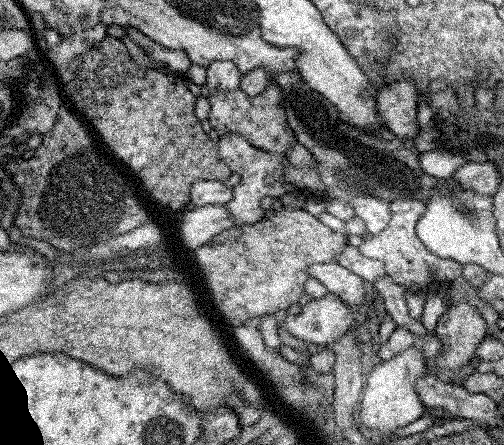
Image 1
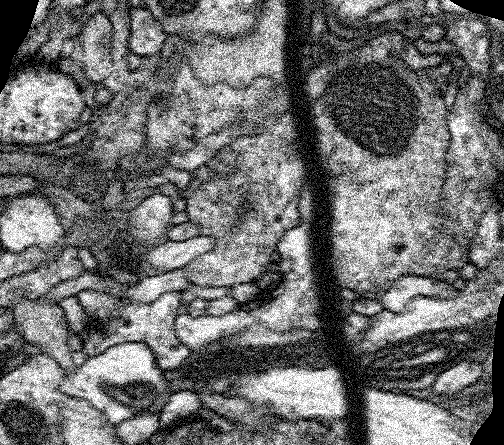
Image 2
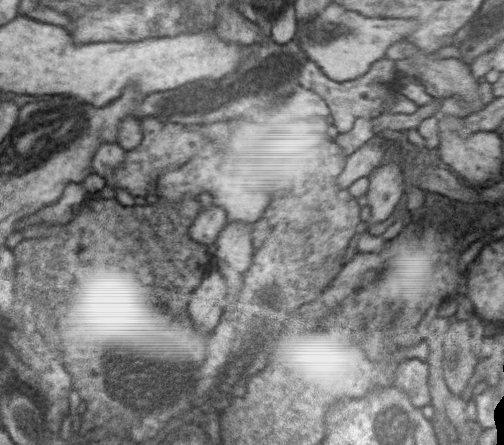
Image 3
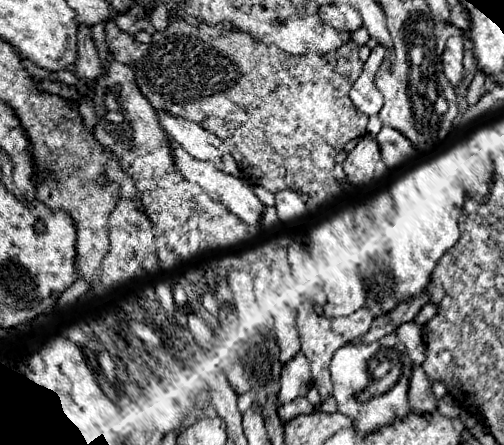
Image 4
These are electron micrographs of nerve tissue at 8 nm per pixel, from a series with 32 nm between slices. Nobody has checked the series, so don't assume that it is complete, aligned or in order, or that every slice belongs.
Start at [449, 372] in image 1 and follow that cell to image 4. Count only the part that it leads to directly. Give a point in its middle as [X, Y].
[309, 434]

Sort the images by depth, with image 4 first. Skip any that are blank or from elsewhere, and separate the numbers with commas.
4, 2, 3, 1

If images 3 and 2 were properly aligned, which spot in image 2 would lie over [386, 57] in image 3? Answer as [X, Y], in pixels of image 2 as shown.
[86, 356]

